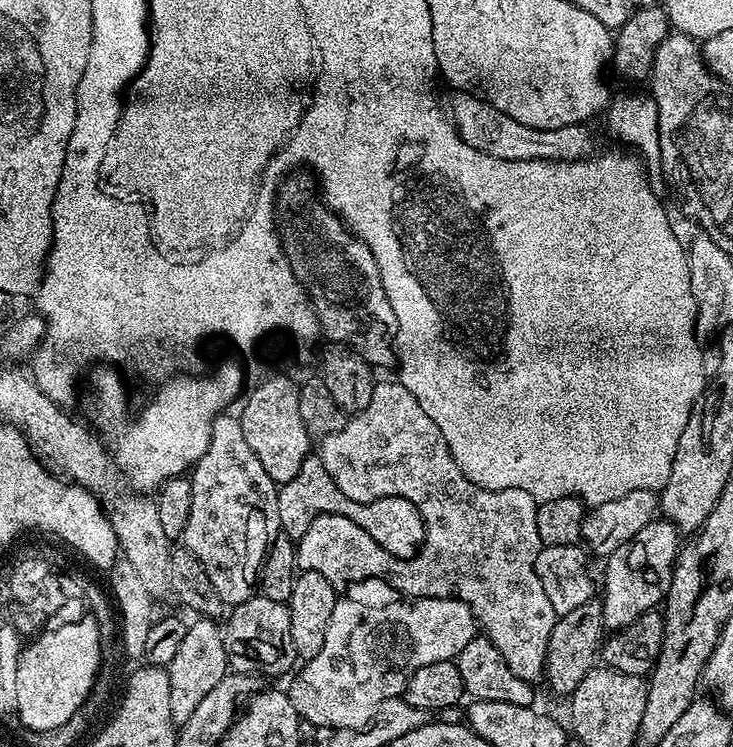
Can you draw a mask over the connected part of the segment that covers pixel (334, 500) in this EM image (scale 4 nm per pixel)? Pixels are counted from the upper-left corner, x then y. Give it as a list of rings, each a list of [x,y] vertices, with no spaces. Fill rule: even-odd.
[[[316,454],[308,455],[295,478],[279,485],[276,497],[280,532],[294,542],[300,540],[302,534],[306,534],[314,518],[322,514],[338,514],[350,518],[354,526],[362,526],[362,530],[366,530],[366,534],[370,534],[370,538],[378,542],[381,553],[388,556],[409,560],[417,556],[424,546],[424,519],[414,502],[397,496],[378,498],[374,502],[358,502],[354,497],[342,494],[342,490],[338,490],[338,482],[330,478],[330,470],[326,470],[326,466]]]

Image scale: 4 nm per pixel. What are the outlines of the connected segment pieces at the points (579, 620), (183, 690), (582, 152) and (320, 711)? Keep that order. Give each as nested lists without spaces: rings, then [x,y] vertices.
[[[593,598],[587,600],[582,606],[578,606],[578,610],[570,610],[563,613],[557,619],[554,630],[550,634],[548,653],[544,659],[544,676],[546,677],[546,681],[548,680],[549,686],[558,695],[564,696],[564,698],[571,697],[575,688],[586,678],[586,674],[590,674],[590,670],[597,667],[598,653],[601,651],[605,639],[606,629],[604,627],[604,619],[602,618],[602,603],[599,599]]]
[[[196,618],[196,621],[191,621],[186,630],[186,638],[182,638],[182,642],[178,646],[178,654],[174,654],[174,658],[166,666],[170,678],[170,714],[173,724],[177,726],[184,724],[186,718],[190,718],[190,714],[198,706],[198,702],[202,702],[202,698],[206,698],[206,694],[210,694],[210,690],[214,690],[214,686],[218,686],[218,682],[222,682],[222,678],[227,676],[230,671],[224,634],[221,625],[219,623],[216,625],[216,623],[217,621],[212,618]]]
[[[456,90],[451,94],[450,119],[456,133],[466,142],[466,146],[474,146],[474,150],[482,150],[482,154],[490,154],[506,162],[528,162],[586,160],[597,151],[596,136],[588,129],[587,123],[558,126],[554,130],[538,130],[534,126],[525,126],[523,122],[518,122],[518,118],[510,118],[510,114],[498,110],[498,106],[477,93]]]
[[[422,596],[404,603],[408,604],[380,604],[375,608],[360,600],[337,599],[334,614],[330,614],[330,622],[326,626],[322,650],[318,650],[314,658],[303,661],[302,667],[291,677],[292,685],[286,688],[301,721],[308,723],[309,720],[327,730],[366,726],[386,698],[404,695],[404,687],[406,682],[410,682],[414,670],[430,666],[430,662],[455,661],[456,655],[466,647],[466,642],[478,634],[476,616],[461,600]]]

